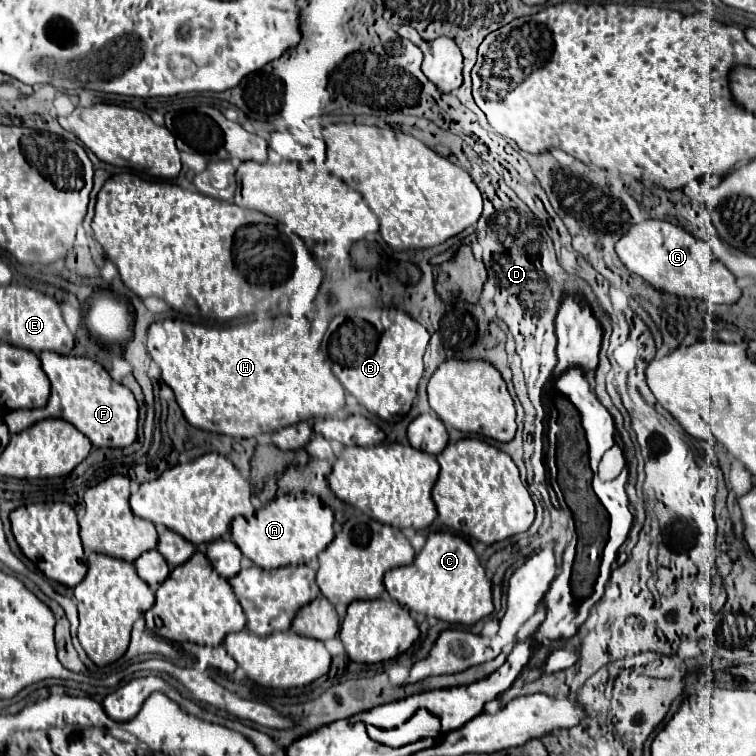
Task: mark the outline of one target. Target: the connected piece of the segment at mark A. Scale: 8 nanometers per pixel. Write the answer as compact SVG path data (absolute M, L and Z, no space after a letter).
M292 491L272 499L252 517L236 517L230 523L230 531L238 549L252 563L260 565L262 569L276 569L284 565L314 561L334 537L332 521L332 509L324 505L318 497L314 497L312 493Z

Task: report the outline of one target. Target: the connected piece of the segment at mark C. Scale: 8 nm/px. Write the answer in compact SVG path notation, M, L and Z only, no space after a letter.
M430 533L424 549L416 555L416 559L406 567L398 567L398 569L388 571L384 577L384 585L386 585L388 595L394 601L398 601L400 605L404 605L406 609L416 611L416 613L424 613L428 617L436 617L436 619L442 619L448 623L474 625L494 611L492 581L486 577L486 569L480 565L470 543L458 535L452 535L452 533Z

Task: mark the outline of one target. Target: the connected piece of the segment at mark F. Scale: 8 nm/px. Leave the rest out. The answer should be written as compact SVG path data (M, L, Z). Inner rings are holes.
M44 351L40 355L40 361L42 361L44 373L48 375L52 383L48 405L40 409L8 411L4 415L4 423L8 425L10 433L24 431L36 421L54 417L54 419L64 419L72 423L96 447L128 447L136 441L138 401L134 399L132 391L126 389L122 383L114 381L100 363L92 361L90 357L60 355L52 351Z

